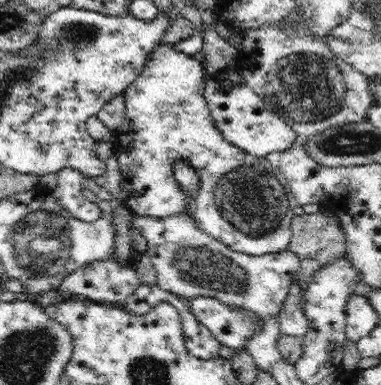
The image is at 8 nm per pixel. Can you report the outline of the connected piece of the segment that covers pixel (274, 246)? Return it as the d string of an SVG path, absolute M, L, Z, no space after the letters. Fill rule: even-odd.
M168 39L156 46L143 72L124 90L125 118L120 129L116 131L115 154L119 157L119 166L133 174L120 174L122 204L133 211L135 216L155 218L167 218L173 214L181 214L187 209L193 215L197 228L222 242L233 252L263 256L287 250L292 236L291 223L295 216L293 208L298 206L296 198L291 194L291 187L281 171L271 166L266 158L247 154L224 139L215 127L215 121L206 105L205 85L201 62L176 50L173 40ZM179 160L188 162L200 178L200 185L194 197L183 192L175 179L173 164Z

